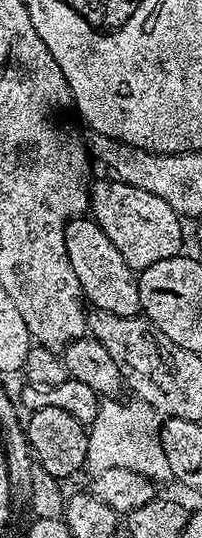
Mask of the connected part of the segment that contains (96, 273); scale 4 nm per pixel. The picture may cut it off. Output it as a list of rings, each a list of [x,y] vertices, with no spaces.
[[[93,217],[71,218],[64,232],[64,248],[68,252],[68,261],[72,264],[72,272],[76,272],[76,280],[80,280],[83,299],[93,309],[112,312],[112,316],[121,318],[133,318],[141,311],[138,274],[126,263],[124,256],[120,256],[120,252],[116,252],[116,244],[112,244],[112,240],[108,240],[108,236],[104,236],[104,232]]]

